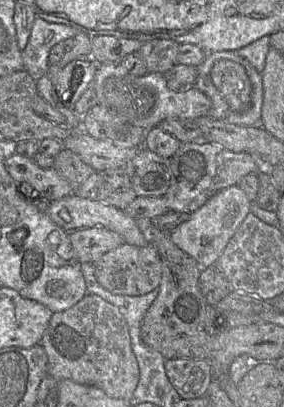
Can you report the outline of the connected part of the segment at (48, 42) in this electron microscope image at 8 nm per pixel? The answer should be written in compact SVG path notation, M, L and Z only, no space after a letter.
M36 17L33 22L28 43L21 53L23 69L28 72L34 81L38 81L46 74L49 67L48 56L51 48L65 39L74 37L76 32L80 31L66 24L50 23L40 17Z

